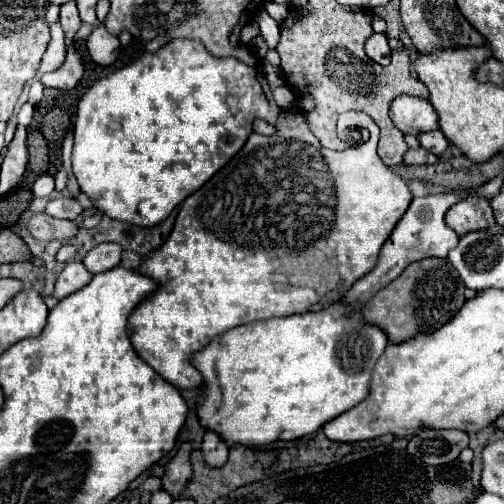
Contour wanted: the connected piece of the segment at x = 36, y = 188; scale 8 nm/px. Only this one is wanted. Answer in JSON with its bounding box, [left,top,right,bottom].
[32,174,54,198]

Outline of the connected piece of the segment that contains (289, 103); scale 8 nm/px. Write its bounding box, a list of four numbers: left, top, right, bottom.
[272,86,296,110]

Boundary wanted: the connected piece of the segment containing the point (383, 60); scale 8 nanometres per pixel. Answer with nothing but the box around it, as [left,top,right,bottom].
[366,34,390,66]

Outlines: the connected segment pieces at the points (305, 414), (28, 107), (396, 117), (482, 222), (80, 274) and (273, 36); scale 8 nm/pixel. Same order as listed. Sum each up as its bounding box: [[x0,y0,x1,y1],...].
[[192,302,388,446],[17,102,35,127],[390,96,438,136],[446,196,496,234],[54,260,92,300],[258,10,280,48]]

